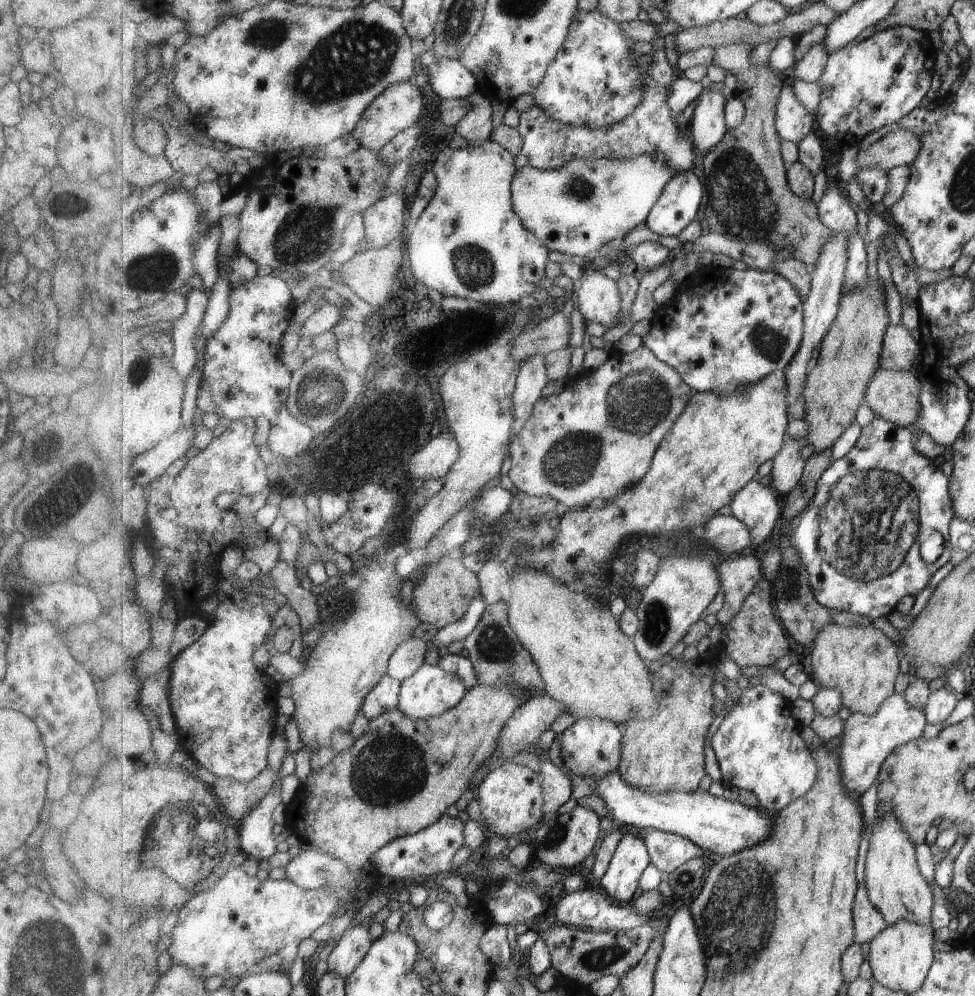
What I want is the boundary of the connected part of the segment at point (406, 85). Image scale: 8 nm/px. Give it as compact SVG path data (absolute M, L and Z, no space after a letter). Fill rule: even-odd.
M413 81L393 84L370 104L366 114L359 121L358 127L352 132L353 136L359 140L359 144L362 147L378 153L387 143L399 136L401 132L406 131L407 128L411 128L411 126L415 126L419 122L421 112L425 108L423 91Z

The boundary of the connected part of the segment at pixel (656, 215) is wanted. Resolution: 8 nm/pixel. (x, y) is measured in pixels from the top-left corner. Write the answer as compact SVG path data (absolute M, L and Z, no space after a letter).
M680 172L667 184L645 222L653 233L678 237L697 220L705 198L705 186L697 175L697 172Z

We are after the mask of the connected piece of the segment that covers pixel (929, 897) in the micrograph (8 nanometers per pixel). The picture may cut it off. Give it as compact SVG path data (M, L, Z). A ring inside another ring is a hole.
M895 814L877 816L869 840L865 862L865 883L871 902L885 916L888 926L893 926L901 920L910 920L923 926L932 926L932 911L935 906L933 890L926 876L919 868L915 841L905 830L903 823Z

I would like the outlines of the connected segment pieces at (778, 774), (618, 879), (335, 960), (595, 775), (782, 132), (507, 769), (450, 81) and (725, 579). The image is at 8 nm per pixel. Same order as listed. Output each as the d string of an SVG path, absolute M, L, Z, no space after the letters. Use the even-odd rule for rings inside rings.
M763 683L744 689L737 706L724 717L710 741L723 774L723 785L744 788L757 794L761 809L772 815L787 808L789 804L794 803L793 800L802 799L818 782L819 768L818 761L803 740L801 731L799 721L793 718L792 701Z
M626 834L619 842L609 870L597 886L622 905L633 903L643 872L652 863L646 841L637 834Z
M363 923L346 929L328 956L329 972L341 976L343 980L349 978L367 956L373 941L370 927Z
M582 718L576 720L570 727L559 735L562 759L561 770L571 776L580 776L587 783L596 783L603 780L609 772L619 768L621 760L621 740L623 740L624 727L615 724L615 721L602 718Z
M789 78L779 99L777 118L776 125L779 136L783 140L801 144L807 134L818 132L815 115L805 108L803 102L799 102L792 80Z
M506 761L493 769L483 784L479 786L478 799L484 825L490 835L500 835L504 839L533 828L543 820L545 792L540 772L534 772L527 766Z
M439 60L430 68L429 86L443 99L465 99L477 89L477 77L460 60Z
M756 550L751 554L741 554L737 558L726 557L719 565L724 603L715 615L723 626L729 624L742 610L743 603L762 579L761 574L764 572L761 570L760 551Z

